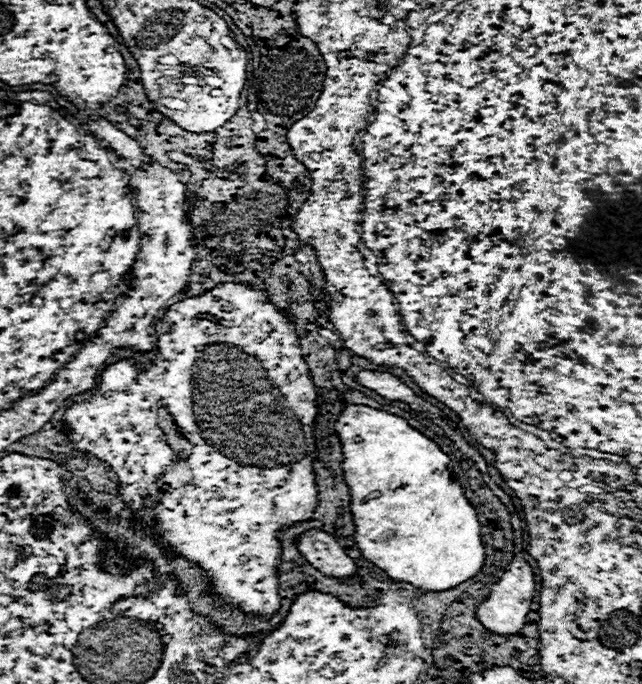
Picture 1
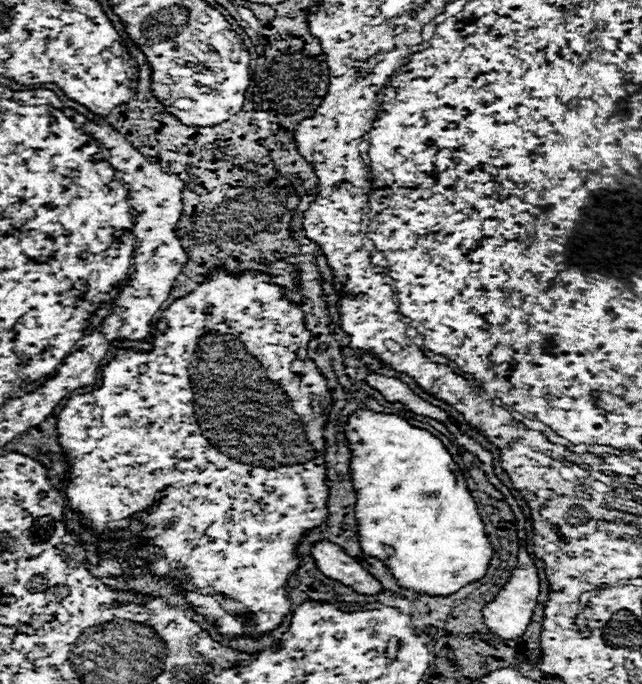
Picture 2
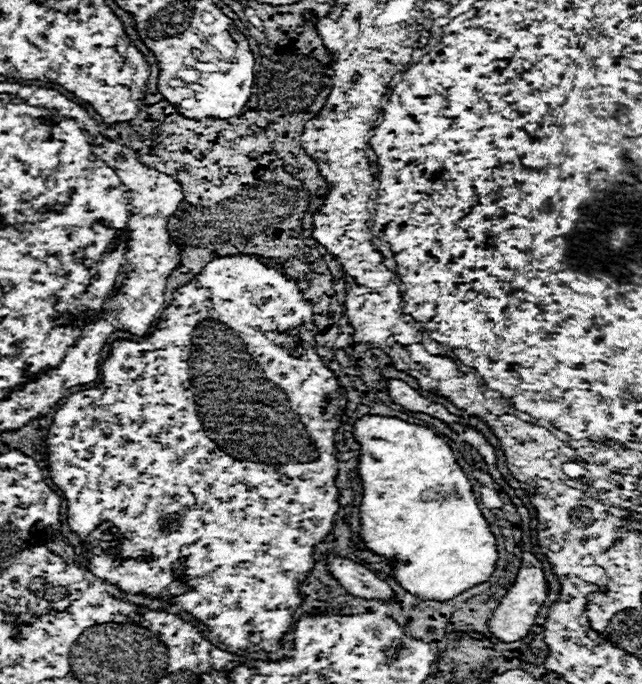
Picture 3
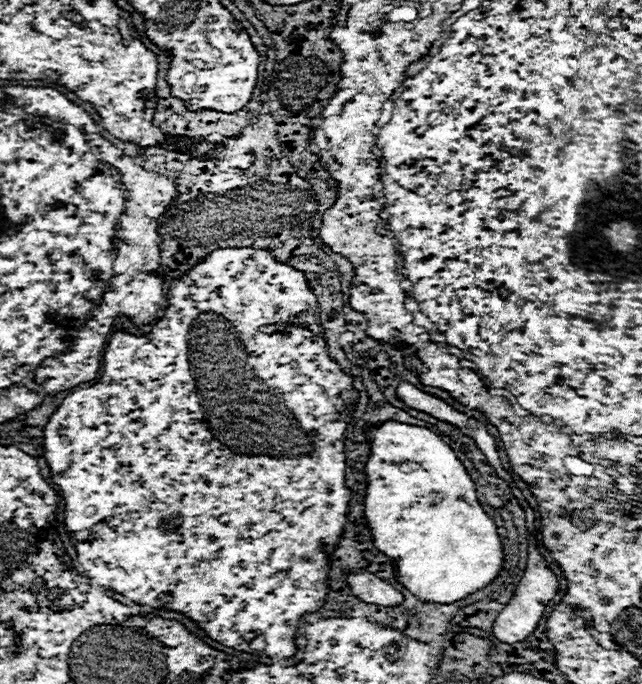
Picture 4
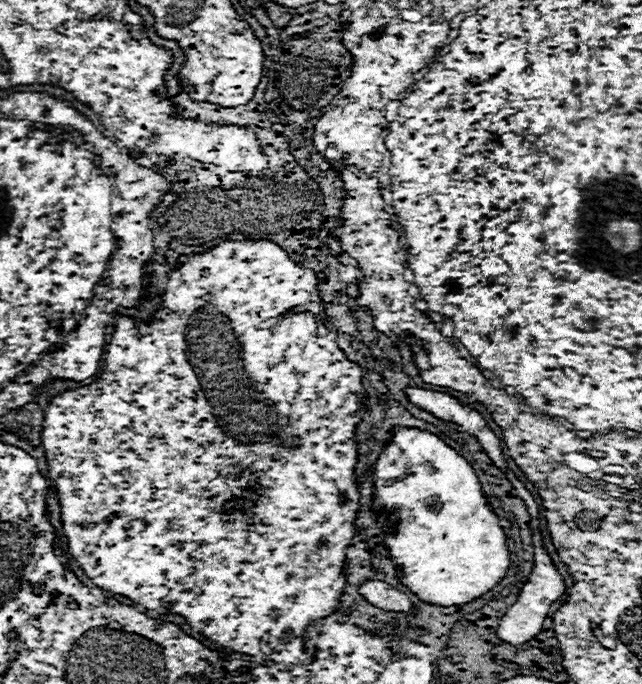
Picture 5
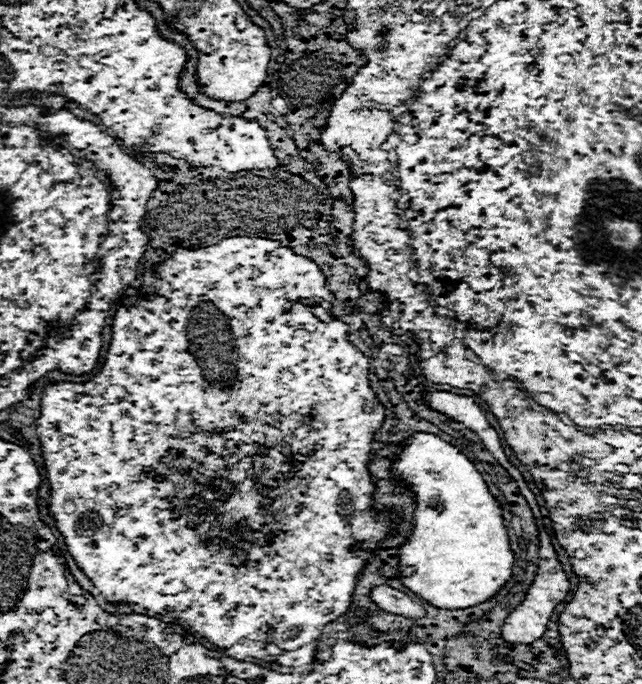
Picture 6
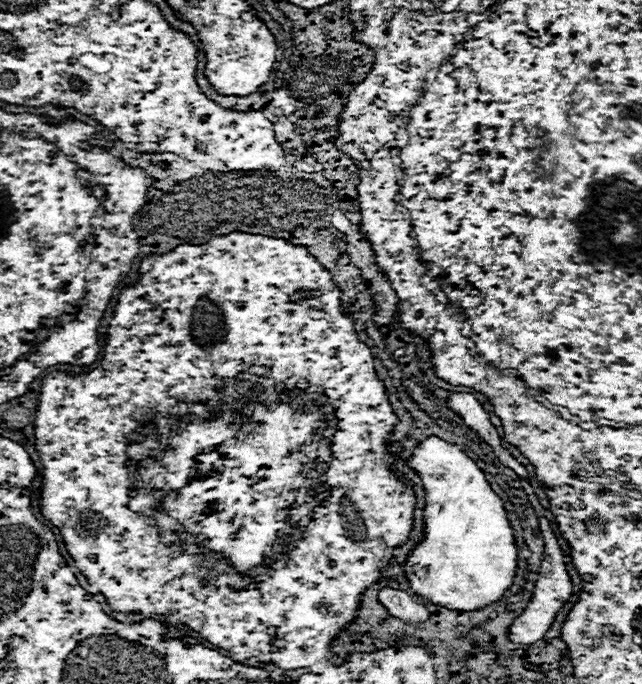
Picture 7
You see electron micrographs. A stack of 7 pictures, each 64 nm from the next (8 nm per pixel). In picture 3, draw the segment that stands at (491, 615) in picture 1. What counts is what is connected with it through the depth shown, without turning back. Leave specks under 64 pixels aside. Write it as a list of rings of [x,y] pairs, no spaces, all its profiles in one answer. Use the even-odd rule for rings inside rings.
[[[518,572],[512,588],[506,592],[506,596],[500,600],[500,604],[496,606],[496,610],[492,612],[492,616],[488,620],[490,632],[498,640],[504,640],[504,642],[522,640],[530,632],[530,628],[534,624],[534,618],[538,616],[538,610],[540,610],[544,600],[546,600],[544,574],[542,572]]]

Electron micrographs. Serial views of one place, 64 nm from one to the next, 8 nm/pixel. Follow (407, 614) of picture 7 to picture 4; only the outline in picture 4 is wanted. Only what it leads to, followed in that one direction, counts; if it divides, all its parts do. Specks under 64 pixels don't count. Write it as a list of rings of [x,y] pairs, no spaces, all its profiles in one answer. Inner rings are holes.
[[[350,570],[346,574],[346,582],[350,586],[350,592],[358,596],[364,602],[378,604],[378,606],[396,606],[404,600],[404,596],[394,590],[388,582],[380,580],[372,572],[366,570]]]

